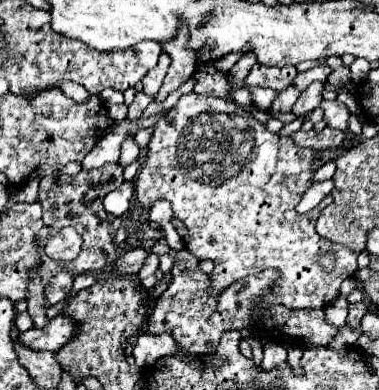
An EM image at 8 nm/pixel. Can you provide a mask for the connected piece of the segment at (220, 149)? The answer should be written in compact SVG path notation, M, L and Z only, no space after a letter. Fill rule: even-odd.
M190 93L190 95L182 95L176 103L176 107L172 107L168 111L166 117L162 117L156 125L154 125L154 135L148 143L148 155L146 155L146 161L144 165L140 167L140 173L136 177L136 197L138 201L144 205L144 207L152 207L154 201L158 199L166 199L172 203L172 211L174 211L174 217L176 219L182 219L188 227L188 233L184 237L184 245L186 249L198 257L198 259L210 259L214 261L214 271L210 273L210 287L208 287L208 293L212 297L220 295L220 291L224 291L226 287L230 287L234 281L240 281L252 273L260 273L264 269L278 269L280 271L280 277L274 281L274 287L270 287L270 291L266 291L266 307L274 307L274 305L284 305L288 309L316 309L316 307L326 307L328 303L332 303L338 295L340 295L340 283L346 279L346 277L352 277L354 271L356 271L356 253L350 251L348 247L342 247L342 245L336 245L332 241L326 241L322 239L318 233L316 233L316 219L320 215L320 211L324 207L328 207L332 203L332 197L324 197L322 203L318 207L314 207L312 211L300 215L296 213L296 205L300 201L300 197L304 195L304 191L312 185L312 175L314 175L314 159L320 157L322 161L328 161L328 159L336 159L336 155L340 153L342 149L324 149L324 151L312 151L312 149L304 149L304 147L298 147L294 145L292 137L286 137L286 135L276 135L276 133L270 133L266 129L266 125L262 125L258 119L252 117L252 113L232 101L226 101L226 99L218 99L218 97L208 97L208 95L198 95L198 93Z

